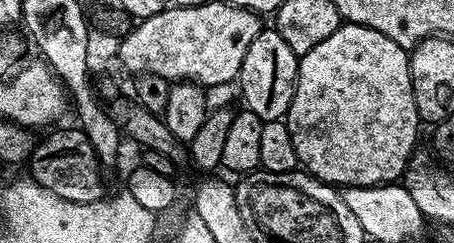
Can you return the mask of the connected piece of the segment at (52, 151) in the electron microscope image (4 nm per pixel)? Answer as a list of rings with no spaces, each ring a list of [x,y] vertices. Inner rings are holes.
[[[78,126],[67,128],[64,132],[48,131],[48,136],[36,143],[29,161],[30,179],[35,180],[45,190],[57,194],[57,198],[65,198],[69,202],[97,202],[104,199],[103,172],[98,154],[93,150],[87,133]]]

